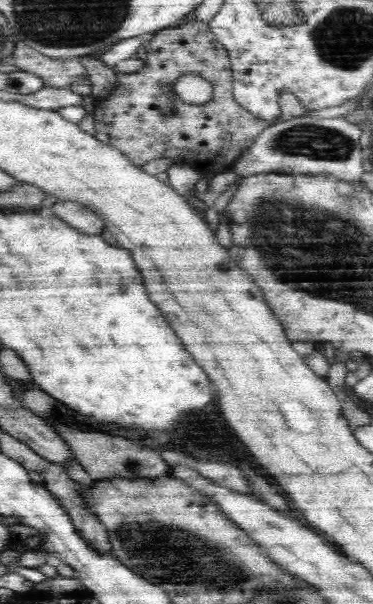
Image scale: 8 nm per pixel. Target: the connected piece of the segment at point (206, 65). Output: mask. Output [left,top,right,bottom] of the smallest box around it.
[94,16,314,174]

